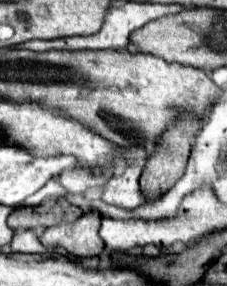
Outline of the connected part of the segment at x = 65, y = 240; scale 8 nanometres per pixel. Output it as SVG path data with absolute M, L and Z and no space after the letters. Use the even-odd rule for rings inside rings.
M88 210L72 224L58 224L44 230L40 240L48 248L62 246L70 256L76 258L98 256L104 252L104 240L98 234L100 222L102 216L96 210Z

